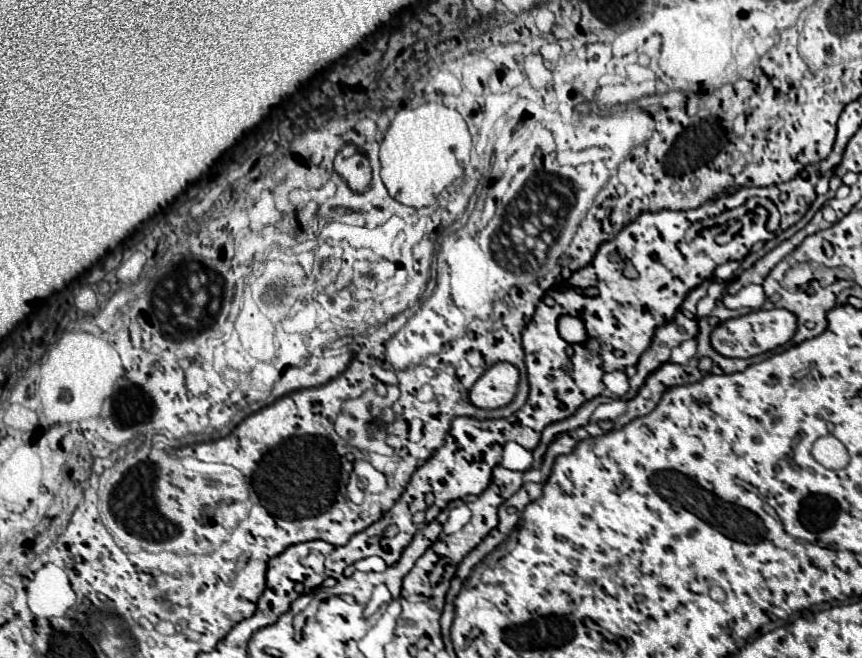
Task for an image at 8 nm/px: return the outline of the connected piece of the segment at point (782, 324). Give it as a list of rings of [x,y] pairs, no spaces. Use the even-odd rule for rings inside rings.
[[[783,308],[755,310],[755,312],[749,312],[745,316],[739,316],[739,318],[733,318],[733,320],[719,324],[711,334],[711,344],[723,356],[751,358],[751,356],[769,352],[777,346],[783,346],[785,342],[789,342],[793,338],[795,332],[797,332],[797,316],[793,312],[783,310]]]

